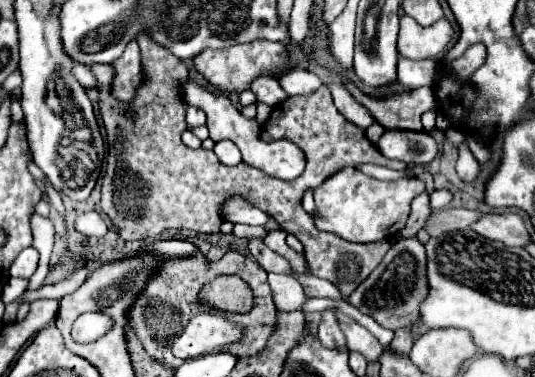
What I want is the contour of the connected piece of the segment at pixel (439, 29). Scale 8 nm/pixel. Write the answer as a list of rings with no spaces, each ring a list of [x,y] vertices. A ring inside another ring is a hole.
[[[400,18],[398,54],[408,60],[424,60],[440,56],[452,40],[452,26],[448,20],[438,20],[432,26],[420,26],[412,18]]]

